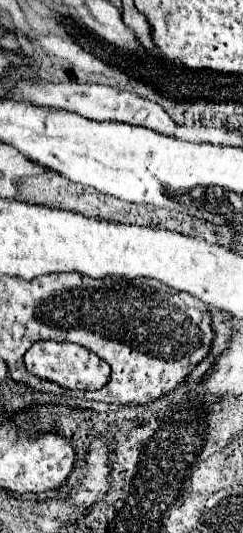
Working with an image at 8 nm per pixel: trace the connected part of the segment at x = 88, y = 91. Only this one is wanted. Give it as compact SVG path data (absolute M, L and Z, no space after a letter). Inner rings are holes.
M18 80L16 96L22 100L28 100L36 106L48 106L58 110L76 112L88 120L94 122L124 122L132 126L150 128L158 134L170 136L178 126L176 122L164 112L162 106L140 98L134 92L126 90L112 90L112 86L100 86L100 84L78 84L78 82L66 82L66 84L44 84L44 82L32 82L32 80Z

